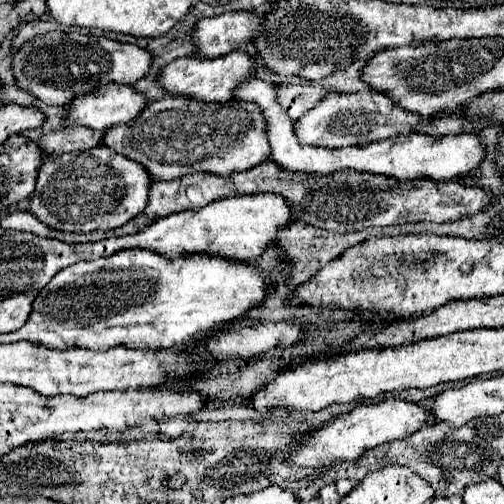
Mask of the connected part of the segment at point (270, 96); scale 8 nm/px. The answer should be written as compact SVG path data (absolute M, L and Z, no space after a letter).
M260 79L242 81L232 91L234 101L256 103L266 119L266 137L270 143L270 159L288 173L336 173L344 169L364 171L372 175L384 175L396 181L414 181L414 179L434 179L434 181L450 181L456 177L468 175L484 157L484 145L478 135L454 135L454 137L430 137L422 133L396 135L386 141L376 141L358 147L344 149L324 149L324 147L302 147L294 135L292 119L282 115L282 107L274 103L274 87L272 83Z

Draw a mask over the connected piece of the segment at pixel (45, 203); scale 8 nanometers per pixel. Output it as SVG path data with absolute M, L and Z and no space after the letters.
M106 147L46 159L38 173L34 195L30 197L30 213L46 227L68 233L116 229L142 211L150 181L152 179L146 179L140 163L122 159L122 155L106 151Z

